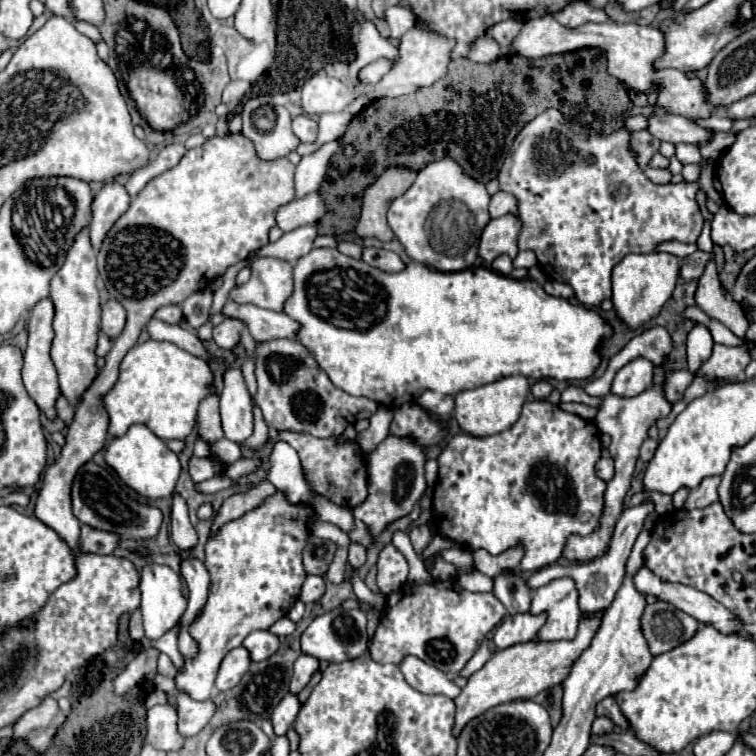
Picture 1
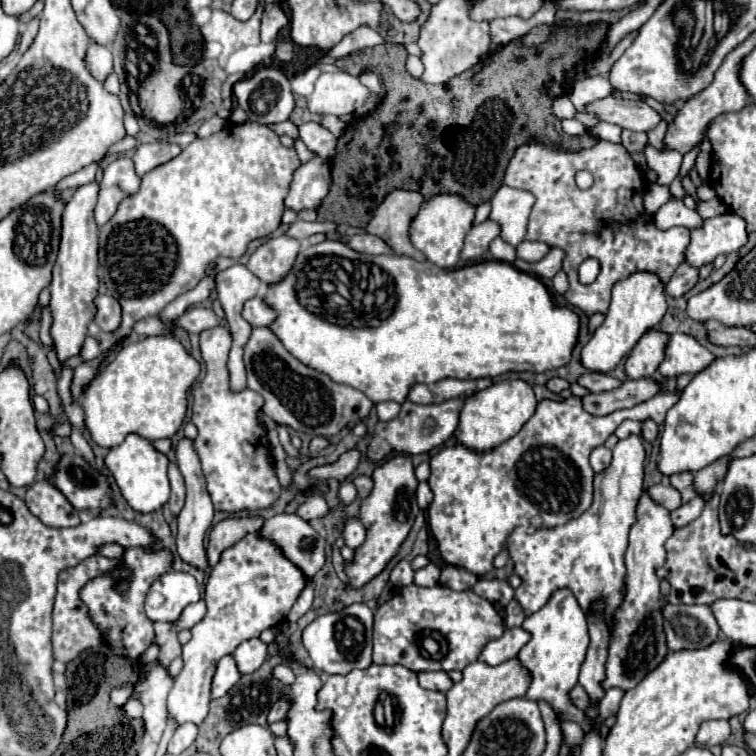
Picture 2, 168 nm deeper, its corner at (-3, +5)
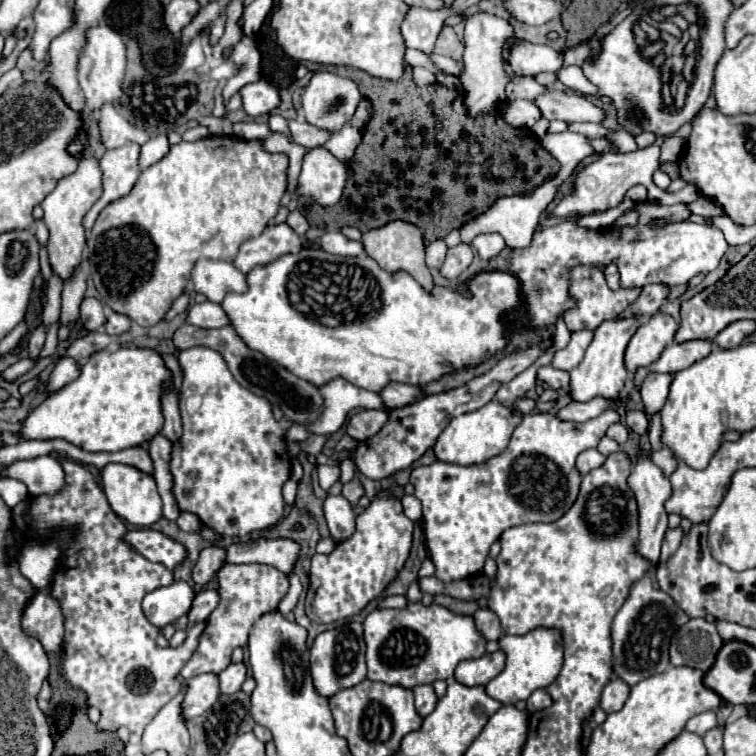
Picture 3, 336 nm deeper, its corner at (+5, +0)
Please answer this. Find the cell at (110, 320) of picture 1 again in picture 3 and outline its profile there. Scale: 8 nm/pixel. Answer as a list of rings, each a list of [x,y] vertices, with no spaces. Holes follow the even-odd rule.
[[[84,298],[80,302],[80,320],[86,330],[98,330],[104,326],[104,306],[98,298]]]

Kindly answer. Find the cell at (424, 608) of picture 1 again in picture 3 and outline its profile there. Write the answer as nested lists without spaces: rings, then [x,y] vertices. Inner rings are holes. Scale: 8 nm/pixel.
[[[420,602],[408,604],[404,610],[374,610],[364,620],[364,642],[366,664],[370,664],[368,680],[408,690],[452,678],[458,662],[480,658],[486,650],[486,640],[470,616],[456,616],[442,606],[424,606]]]

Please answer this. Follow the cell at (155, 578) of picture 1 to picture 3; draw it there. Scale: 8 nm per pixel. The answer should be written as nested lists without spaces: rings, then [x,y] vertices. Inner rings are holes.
[[[174,582],[144,596],[142,608],[150,624],[164,628],[190,610],[195,591],[186,582]]]

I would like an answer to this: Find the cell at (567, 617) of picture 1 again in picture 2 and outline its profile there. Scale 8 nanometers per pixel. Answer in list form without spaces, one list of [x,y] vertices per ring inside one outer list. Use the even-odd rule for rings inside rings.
[[[566,587],[556,589],[550,595],[548,603],[540,611],[536,611],[524,619],[522,627],[528,629],[528,633],[532,635],[530,641],[524,645],[524,649],[520,649],[520,653],[518,653],[522,665],[532,671],[532,681],[530,681],[526,697],[534,699],[534,701],[546,701],[562,721],[564,719],[576,721],[584,733],[598,731],[598,735],[602,739],[606,739],[610,729],[604,723],[592,721],[584,709],[578,709],[570,701],[570,691],[578,683],[578,673],[584,663],[588,645],[590,645],[586,613],[580,609],[580,603],[576,601],[574,593]]]

